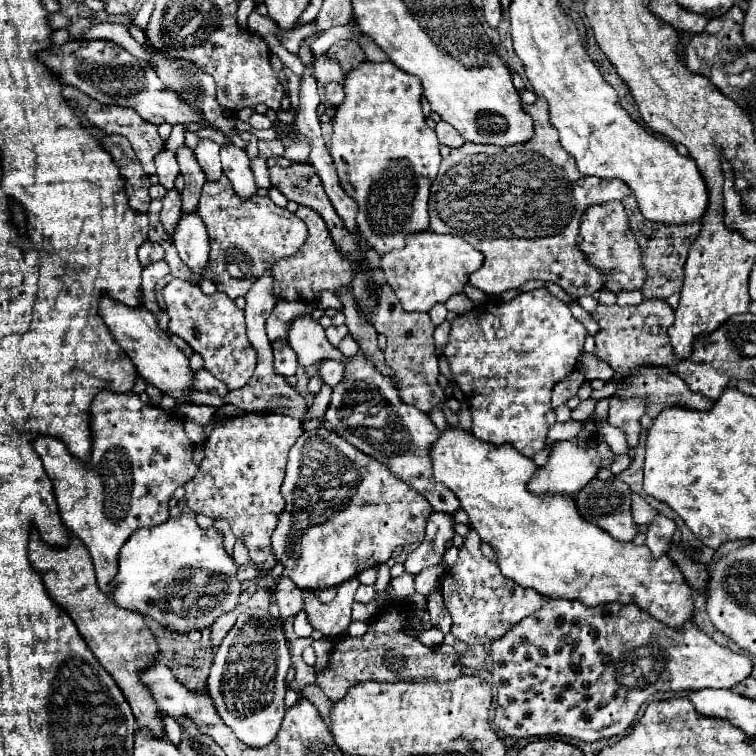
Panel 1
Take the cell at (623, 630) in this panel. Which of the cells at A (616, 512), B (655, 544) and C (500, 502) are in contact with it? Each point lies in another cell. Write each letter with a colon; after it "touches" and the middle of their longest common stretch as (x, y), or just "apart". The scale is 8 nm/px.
A: apart
B: apart
C: touches (621, 603)

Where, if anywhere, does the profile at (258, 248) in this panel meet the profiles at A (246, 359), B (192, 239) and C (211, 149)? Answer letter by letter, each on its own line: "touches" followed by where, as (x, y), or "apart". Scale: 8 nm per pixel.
A: touches (226, 294)
B: touches (208, 240)
C: touches (215, 180)

